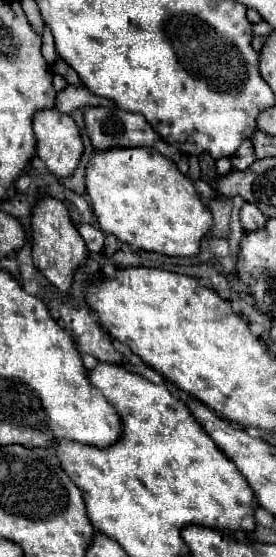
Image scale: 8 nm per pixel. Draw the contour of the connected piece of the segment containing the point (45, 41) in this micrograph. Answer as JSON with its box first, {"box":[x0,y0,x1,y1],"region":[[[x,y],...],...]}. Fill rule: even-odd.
{"box":[42,28,56,64],"region":[[[44,28],[44,34],[42,34],[42,54],[44,58],[52,64],[54,58],[56,58],[56,50],[54,50],[54,40],[52,40],[52,34],[48,28]]]}

